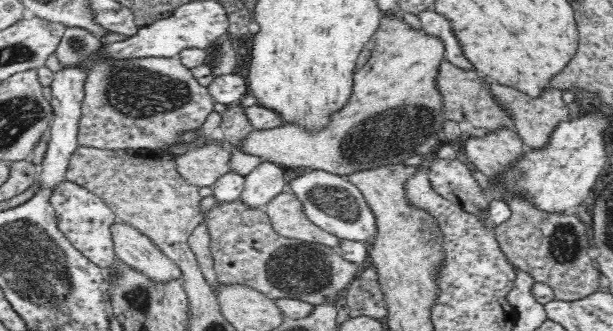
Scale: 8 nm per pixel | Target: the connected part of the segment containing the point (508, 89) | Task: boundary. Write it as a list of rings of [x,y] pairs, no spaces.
[[[484,80],[485,86],[489,88],[491,98],[509,112],[513,124],[515,124],[516,132],[519,138],[523,141],[526,148],[539,149],[539,147],[547,146],[550,141],[551,133],[555,130],[557,123],[569,119],[569,105],[563,102],[561,98],[561,90],[553,87],[545,87],[541,91],[539,97],[531,97],[529,94],[524,94],[514,87],[505,84],[499,84],[497,81]]]

